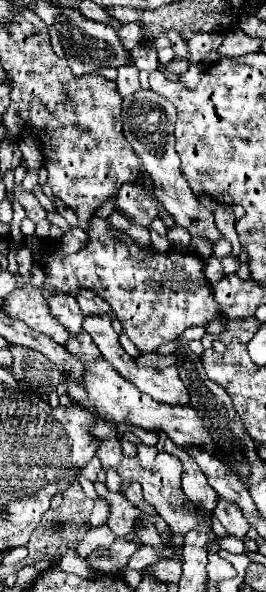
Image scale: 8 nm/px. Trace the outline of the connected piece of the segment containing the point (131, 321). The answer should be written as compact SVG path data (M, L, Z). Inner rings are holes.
M96 217L90 221L86 235L88 241L78 253L62 255L52 249L40 249L40 253L34 255L46 275L42 287L44 299L56 291L72 297L76 297L82 287L96 291L98 297L110 303L124 333L140 353L158 351L162 343L174 341L184 329L194 325L202 327L218 315L212 285L204 277L204 261L194 249L174 247L160 253L152 245L138 245L106 219Z

